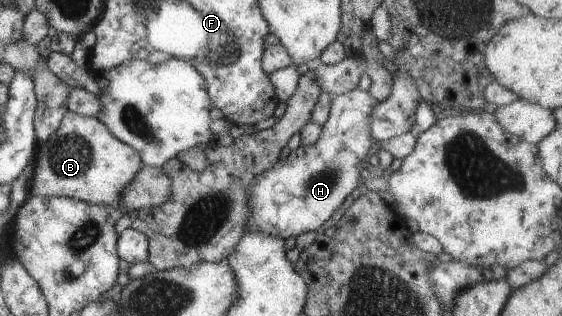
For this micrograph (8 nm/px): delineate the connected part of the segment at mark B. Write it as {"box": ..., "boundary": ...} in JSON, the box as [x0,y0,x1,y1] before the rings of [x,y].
{"box":[27,110,142,209],"boundary":[[[67,110],[65,115],[63,115],[63,117],[60,119],[59,127],[46,139],[45,143],[37,142],[35,146],[33,161],[34,172],[32,174],[32,178],[30,179],[30,188],[27,195],[28,197],[43,196],[48,198],[65,196],[68,198],[78,199],[82,202],[95,204],[96,206],[121,207],[121,209],[125,209],[125,207],[119,205],[118,198],[120,197],[122,190],[134,178],[134,175],[137,173],[137,171],[139,171],[141,166],[142,163],[140,160],[140,155],[126,143],[115,139],[115,137],[111,135],[111,132],[107,131],[107,128],[95,116],[82,116],[78,113]]]}

